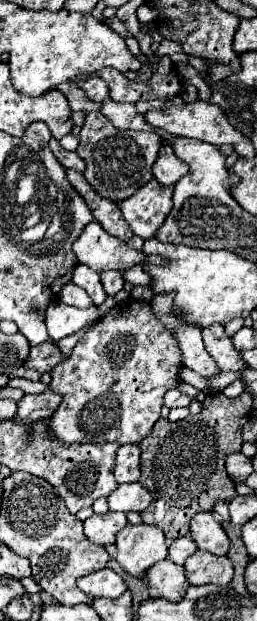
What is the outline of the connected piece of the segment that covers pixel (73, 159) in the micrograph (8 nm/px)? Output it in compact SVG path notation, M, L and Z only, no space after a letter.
M50 140L50 150L54 152L54 156L58 158L58 162L60 162L64 168L72 168L72 170L76 170L76 172L84 172L84 168L86 168L84 160L80 160L80 156L78 156L76 152L64 150L58 140Z

